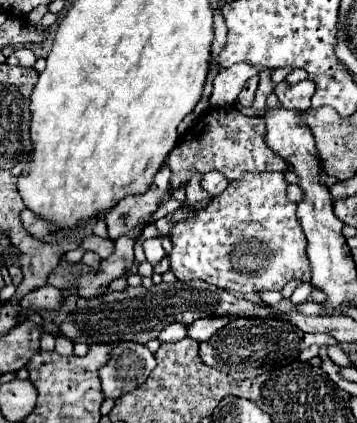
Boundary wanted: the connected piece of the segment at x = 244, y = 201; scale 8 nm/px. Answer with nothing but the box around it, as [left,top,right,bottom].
[170,173,312,293]

